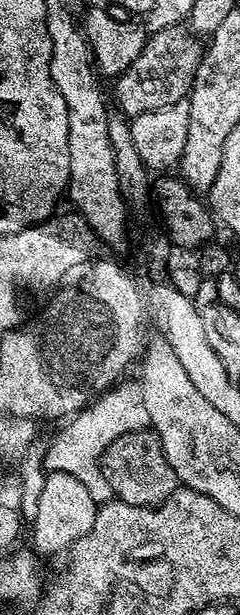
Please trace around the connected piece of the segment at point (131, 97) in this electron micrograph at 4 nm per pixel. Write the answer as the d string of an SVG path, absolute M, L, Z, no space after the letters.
M179 25L151 32L134 65L115 80L116 107L120 110L117 112L121 116L131 117L185 102L192 94L201 58L201 40L187 26Z

